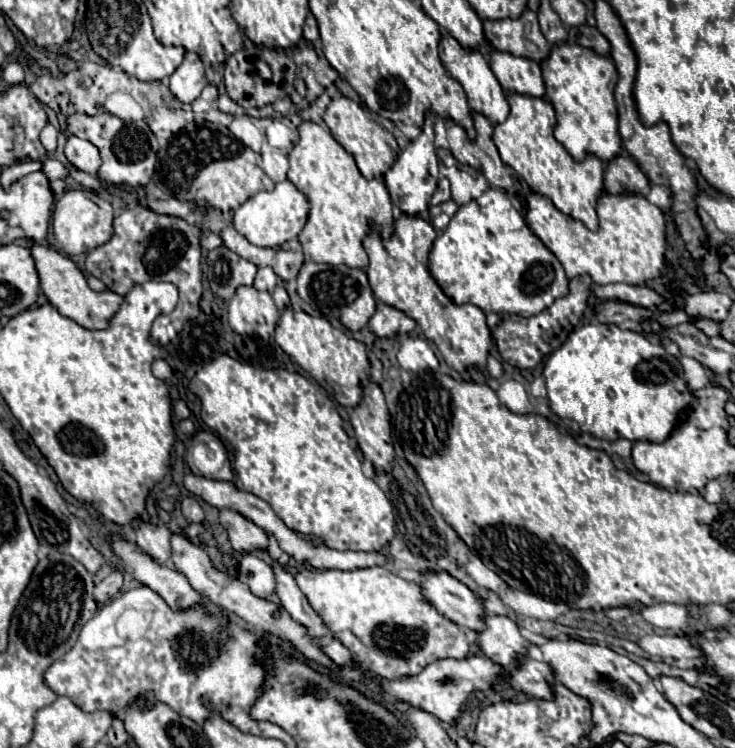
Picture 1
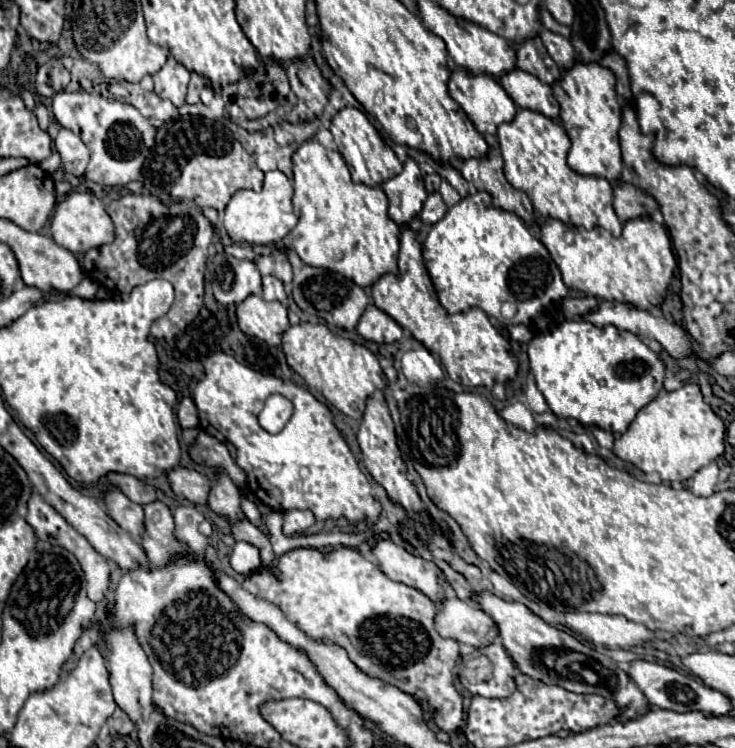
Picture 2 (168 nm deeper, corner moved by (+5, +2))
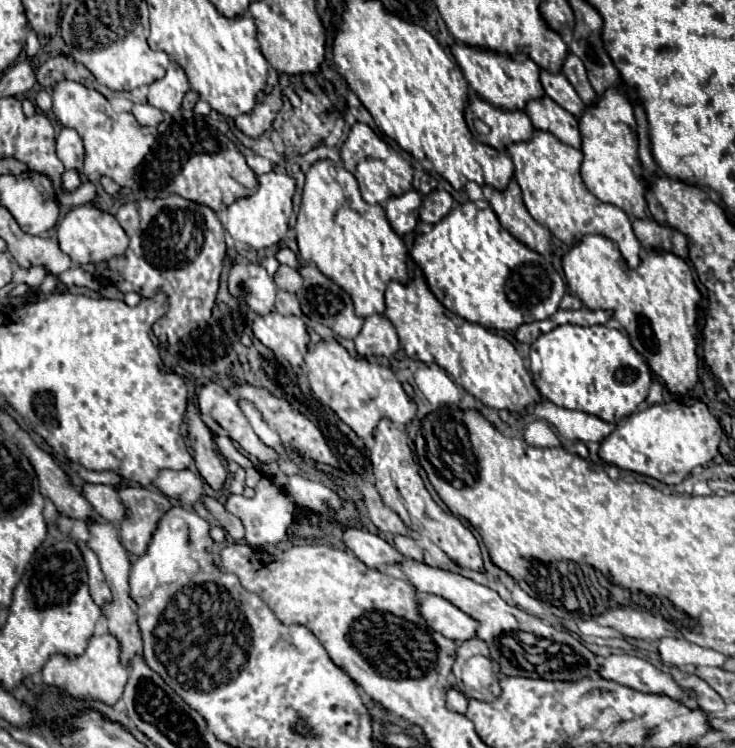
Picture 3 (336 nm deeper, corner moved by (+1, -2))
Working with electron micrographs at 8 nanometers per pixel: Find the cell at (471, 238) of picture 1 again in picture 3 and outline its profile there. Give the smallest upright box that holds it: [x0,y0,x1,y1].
[411,200,565,332]

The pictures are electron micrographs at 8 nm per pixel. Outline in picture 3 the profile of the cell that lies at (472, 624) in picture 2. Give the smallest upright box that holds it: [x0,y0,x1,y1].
[419,596,479,642]

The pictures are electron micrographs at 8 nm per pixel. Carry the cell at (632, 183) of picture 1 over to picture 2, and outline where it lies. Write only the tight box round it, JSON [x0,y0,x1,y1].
[613,182,659,222]

